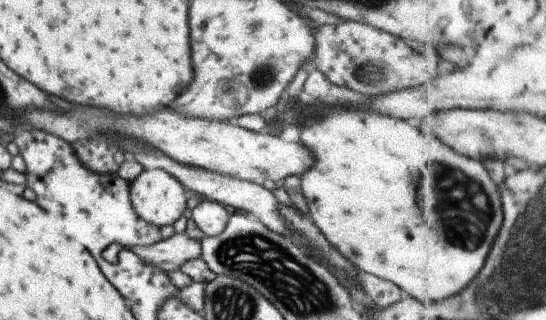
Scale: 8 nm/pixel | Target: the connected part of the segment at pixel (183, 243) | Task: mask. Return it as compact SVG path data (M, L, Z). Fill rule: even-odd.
M179 231L155 244L137 246L135 254L143 262L148 262L168 273L179 270L187 260L200 257L200 241L189 238L185 231Z

